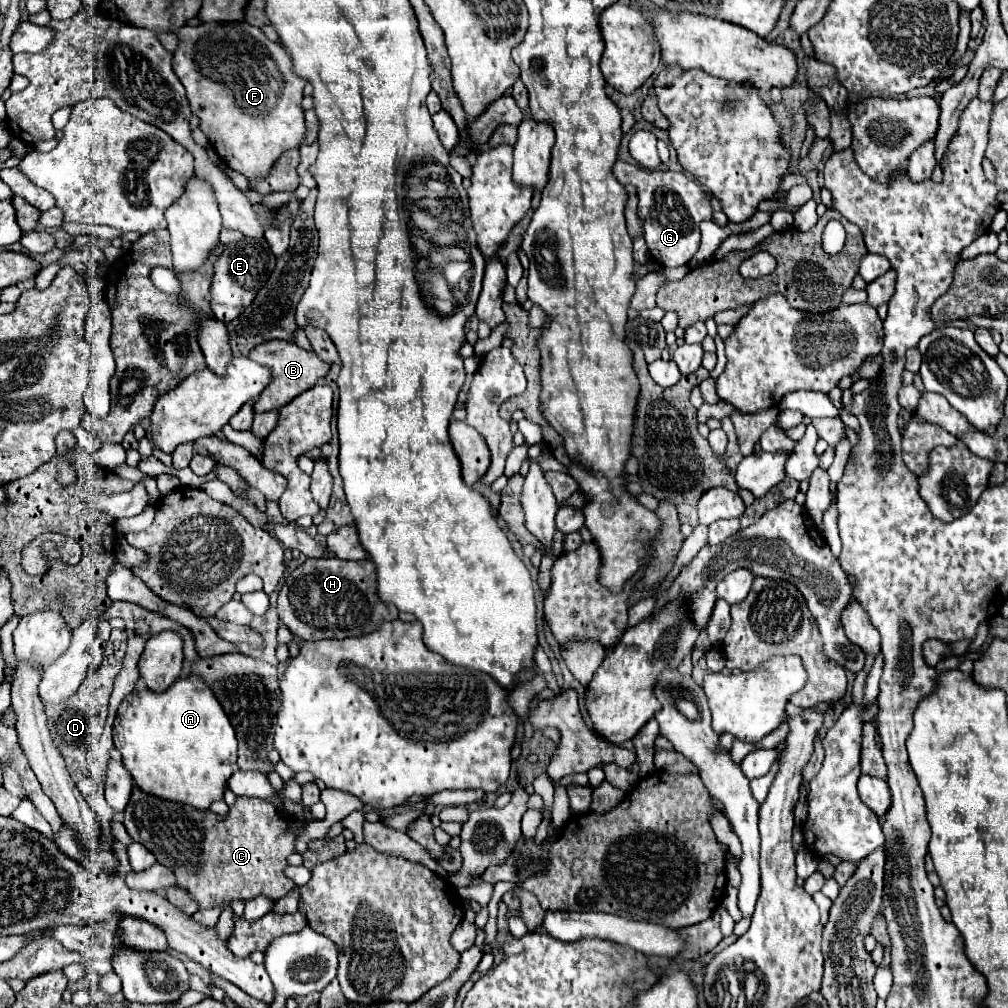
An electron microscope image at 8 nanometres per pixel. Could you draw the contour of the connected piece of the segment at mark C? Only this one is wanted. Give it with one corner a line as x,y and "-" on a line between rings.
134,786
124,810
124,826
134,842
146,846
162,866
174,872
176,886
186,890
198,902
198,910
228,906
232,900
252,900
256,896
268,896
272,900
286,896
294,886
284,872
288,868
288,856
296,852
294,844
306,830
306,826
296,818
282,818
278,808
260,798
238,798
236,804
230,806
228,814
220,816
212,810
198,810
188,804
156,798
142,792
138,786

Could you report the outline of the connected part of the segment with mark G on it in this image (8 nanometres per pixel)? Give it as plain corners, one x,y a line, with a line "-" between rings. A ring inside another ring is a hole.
620,160
614,164
612,172
620,184
634,184
638,188
638,214
644,222
646,246
652,260
660,262
664,268
688,264
700,246
700,222
712,220
710,194
706,194
694,178
682,172
648,170

